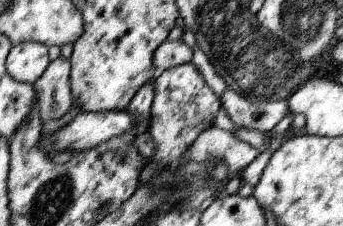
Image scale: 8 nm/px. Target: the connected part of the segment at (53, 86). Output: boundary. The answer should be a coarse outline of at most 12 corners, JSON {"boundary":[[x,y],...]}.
{"boundary":[[59,56],[33,83],[39,119],[55,121],[73,105],[71,62]]}

